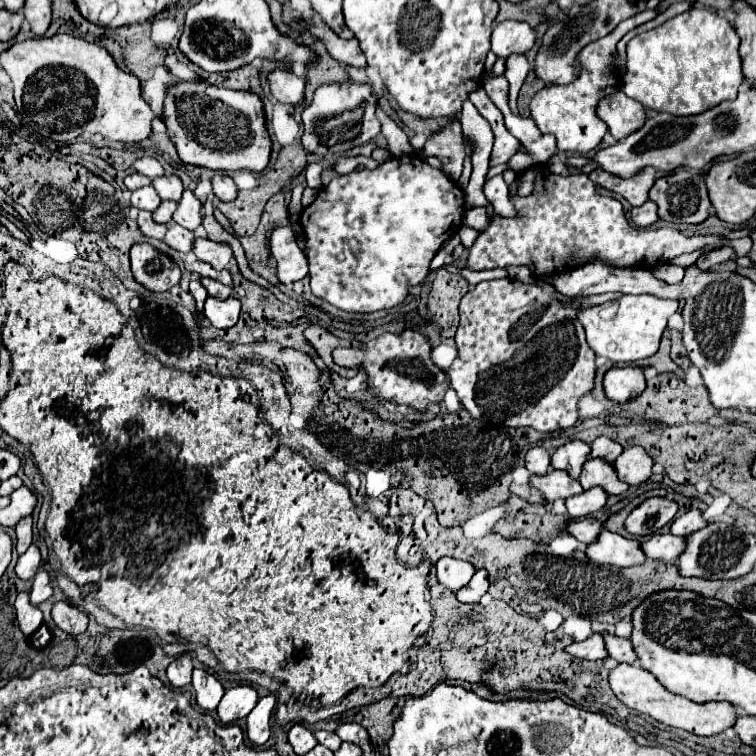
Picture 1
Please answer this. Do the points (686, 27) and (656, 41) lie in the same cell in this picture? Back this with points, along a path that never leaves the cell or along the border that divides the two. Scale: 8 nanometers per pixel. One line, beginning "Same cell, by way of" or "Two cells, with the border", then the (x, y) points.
Same cell, by way of (675, 40)

